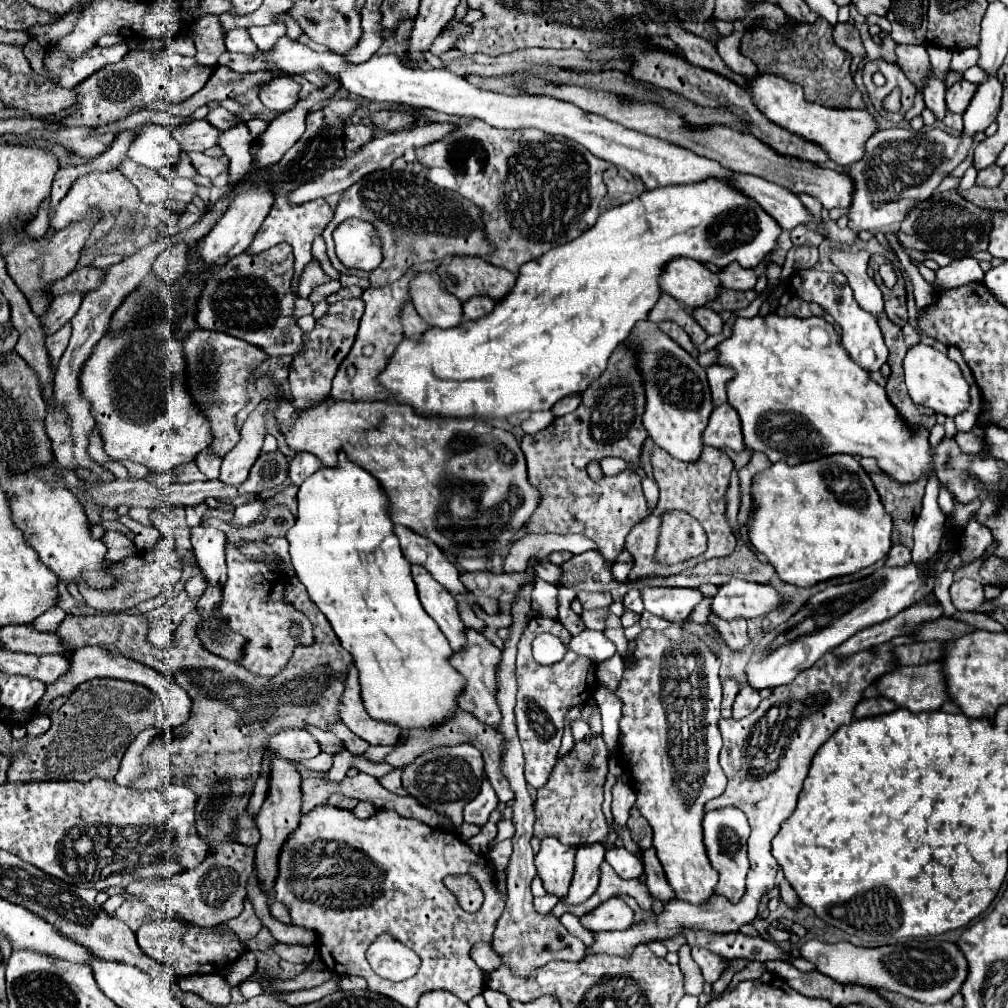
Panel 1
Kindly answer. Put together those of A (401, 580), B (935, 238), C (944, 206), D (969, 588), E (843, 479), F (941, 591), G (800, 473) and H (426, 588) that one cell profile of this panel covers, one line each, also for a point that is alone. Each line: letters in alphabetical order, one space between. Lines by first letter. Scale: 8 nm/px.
A
B C
D
E G
F
H

